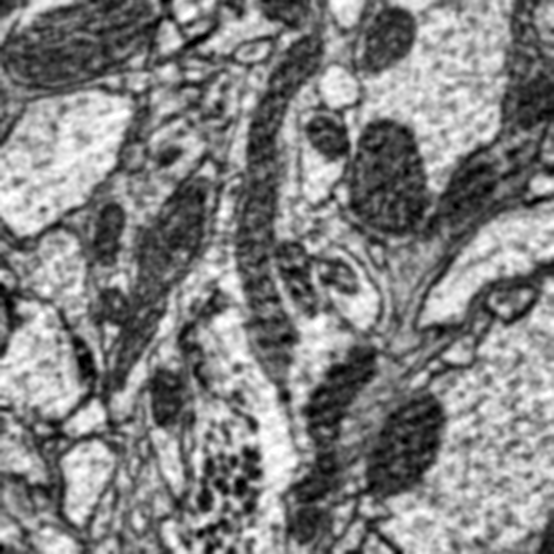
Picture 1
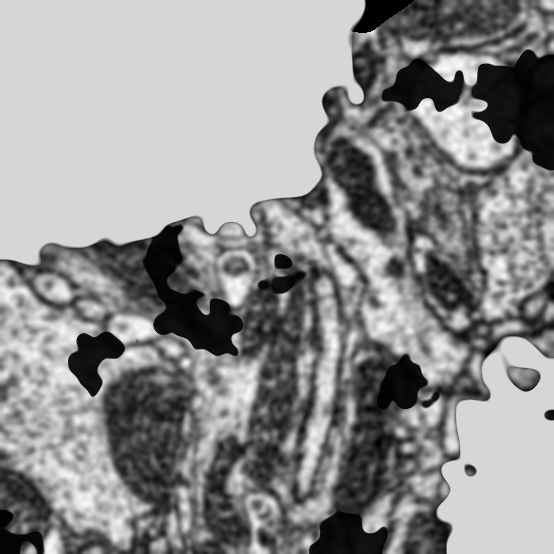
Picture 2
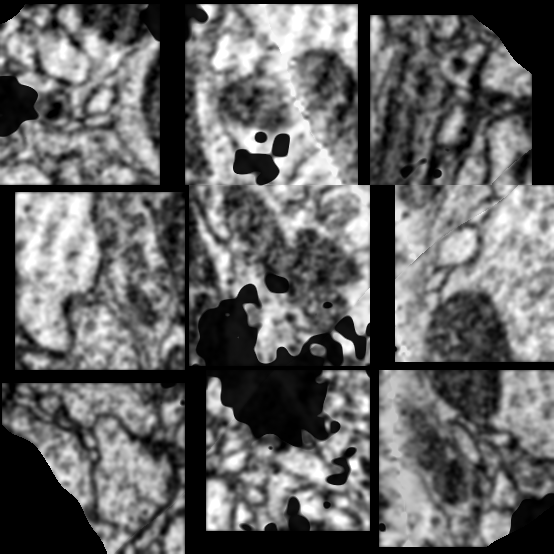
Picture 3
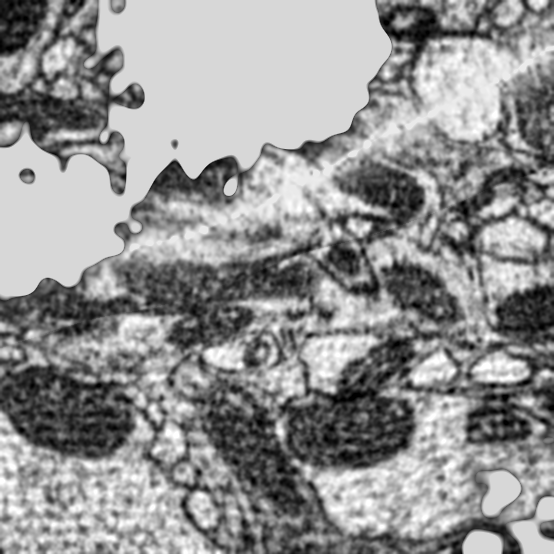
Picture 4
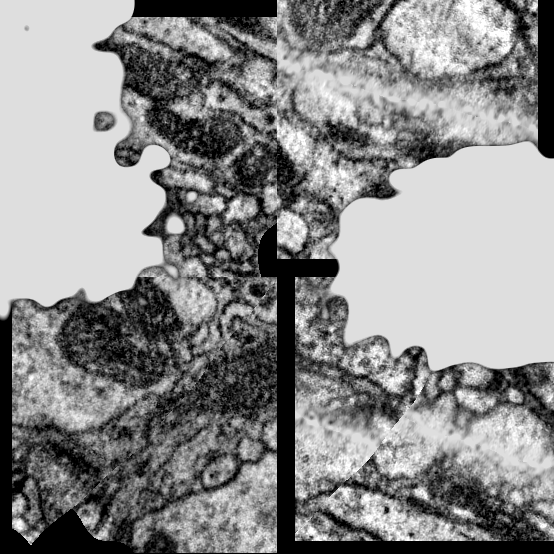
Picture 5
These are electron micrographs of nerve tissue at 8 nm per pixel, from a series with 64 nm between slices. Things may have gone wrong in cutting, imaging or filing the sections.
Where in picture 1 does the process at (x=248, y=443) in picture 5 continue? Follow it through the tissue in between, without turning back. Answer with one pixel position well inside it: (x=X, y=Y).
(x=481, y=319)

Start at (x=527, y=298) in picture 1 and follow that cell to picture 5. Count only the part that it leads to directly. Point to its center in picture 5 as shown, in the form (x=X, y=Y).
(x=218, y=470)

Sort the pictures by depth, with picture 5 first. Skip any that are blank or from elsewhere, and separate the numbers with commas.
5, 2, 4, 3, 1

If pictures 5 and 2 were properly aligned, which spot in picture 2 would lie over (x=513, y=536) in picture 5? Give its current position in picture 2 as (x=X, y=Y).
(x=349, y=490)

